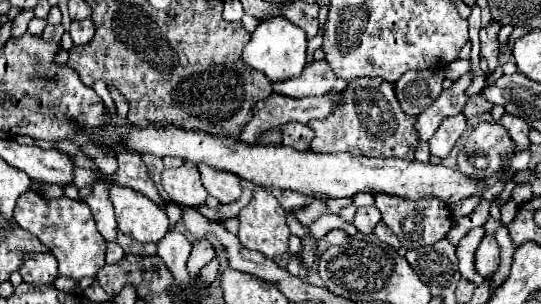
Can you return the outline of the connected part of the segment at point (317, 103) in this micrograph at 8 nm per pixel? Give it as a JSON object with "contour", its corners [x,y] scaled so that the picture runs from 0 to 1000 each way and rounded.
{"contour":[[[621,296],[580,322],[536,322],[506,303],[492,329],[473,336],[470,388],[447,428],[444,461],[470,474],[484,434],[521,414],[529,401],[569,408],[580,388],[603,388],[614,368],[621,322],[625,322]]]}

